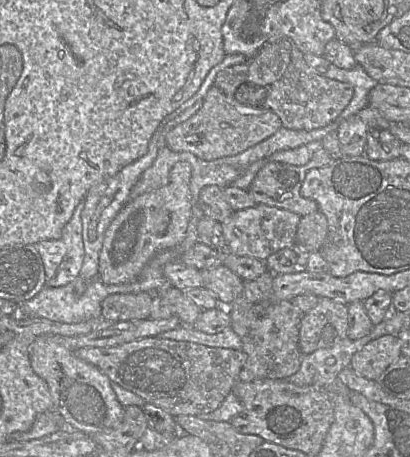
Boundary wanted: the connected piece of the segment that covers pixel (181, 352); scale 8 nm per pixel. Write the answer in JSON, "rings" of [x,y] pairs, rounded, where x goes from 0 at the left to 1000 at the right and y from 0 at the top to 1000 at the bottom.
{"rings":[[[356,737],[276,759],[205,759],[180,768],[185,781],[237,803],[268,834],[341,867],[354,880],[398,895],[420,910],[483,910],[524,899],[578,840],[602,777],[559,761],[507,759],[468,748],[388,737]]]}

